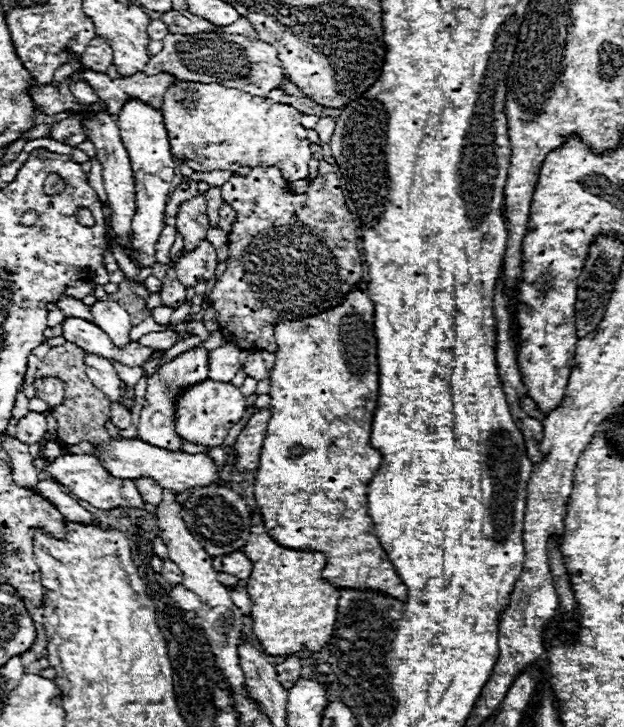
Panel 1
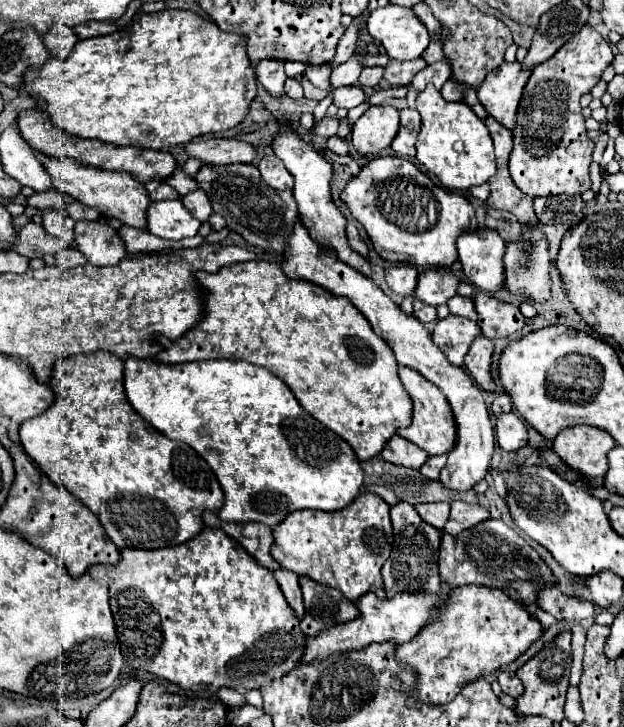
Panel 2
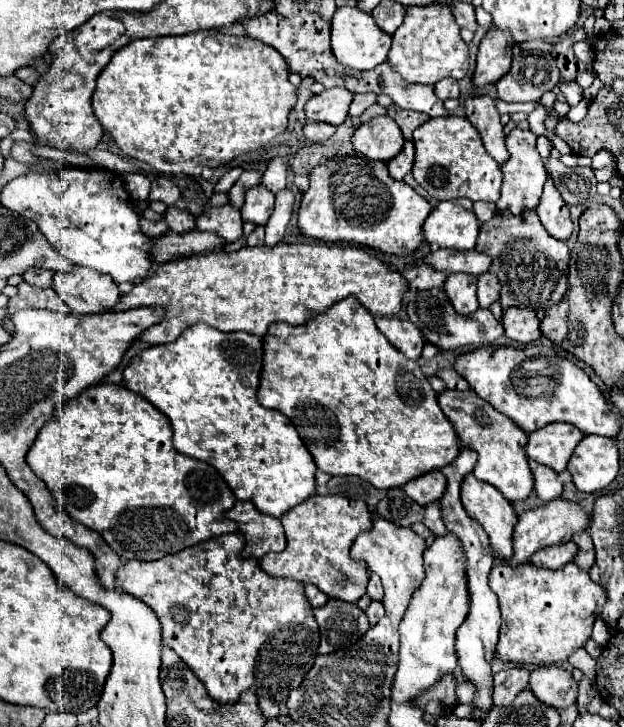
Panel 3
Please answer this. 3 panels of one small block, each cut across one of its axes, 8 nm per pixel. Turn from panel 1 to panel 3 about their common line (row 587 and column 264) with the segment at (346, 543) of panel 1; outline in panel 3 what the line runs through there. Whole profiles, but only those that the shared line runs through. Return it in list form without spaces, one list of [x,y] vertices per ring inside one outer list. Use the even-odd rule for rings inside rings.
[[[354,296],[338,300],[336,304],[332,304],[328,308],[328,312],[310,318],[302,326],[290,326],[290,324],[284,324],[284,322],[270,324],[266,336],[262,338],[262,348],[264,348],[264,364],[262,364],[262,372],[260,372],[258,402],[266,408],[280,410],[282,414],[286,414],[292,420],[292,424],[296,426],[296,430],[298,430],[300,438],[304,440],[306,448],[314,456],[316,466],[322,472],[332,474],[332,476],[360,476],[362,480],[370,482],[376,488],[398,488],[398,486],[406,484],[408,480],[412,480],[412,478],[416,478],[424,472],[440,470],[442,466],[450,464],[458,456],[456,430],[450,424],[450,420],[444,416],[444,412],[440,410],[438,400],[436,400],[436,392],[432,390],[428,378],[422,374],[420,366],[414,360],[408,360],[406,356],[402,356],[398,352],[398,348],[388,344],[386,336],[382,336],[382,332],[378,332],[378,328],[374,324],[374,316]]]

